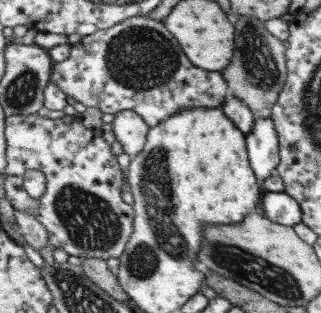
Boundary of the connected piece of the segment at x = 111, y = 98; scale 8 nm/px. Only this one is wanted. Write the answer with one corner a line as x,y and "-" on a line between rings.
134,16
116,26
82,37
72,45
68,59
54,63
52,80
72,99
86,107
97,107
102,114
111,113
114,116
122,111
132,110
138,112
151,128
170,119
182,109
222,108
227,100
229,86
221,71
208,71
192,62
182,44
166,27
164,20
155,20
149,16

